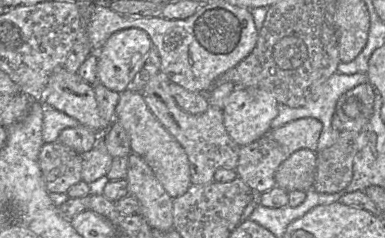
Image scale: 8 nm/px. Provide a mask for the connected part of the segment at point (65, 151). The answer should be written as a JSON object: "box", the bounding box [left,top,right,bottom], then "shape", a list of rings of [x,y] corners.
{"box":[38,141,82,193],"shape":[[[59,141],[42,145],[38,163],[49,193],[66,193],[82,180],[82,154]]]}

